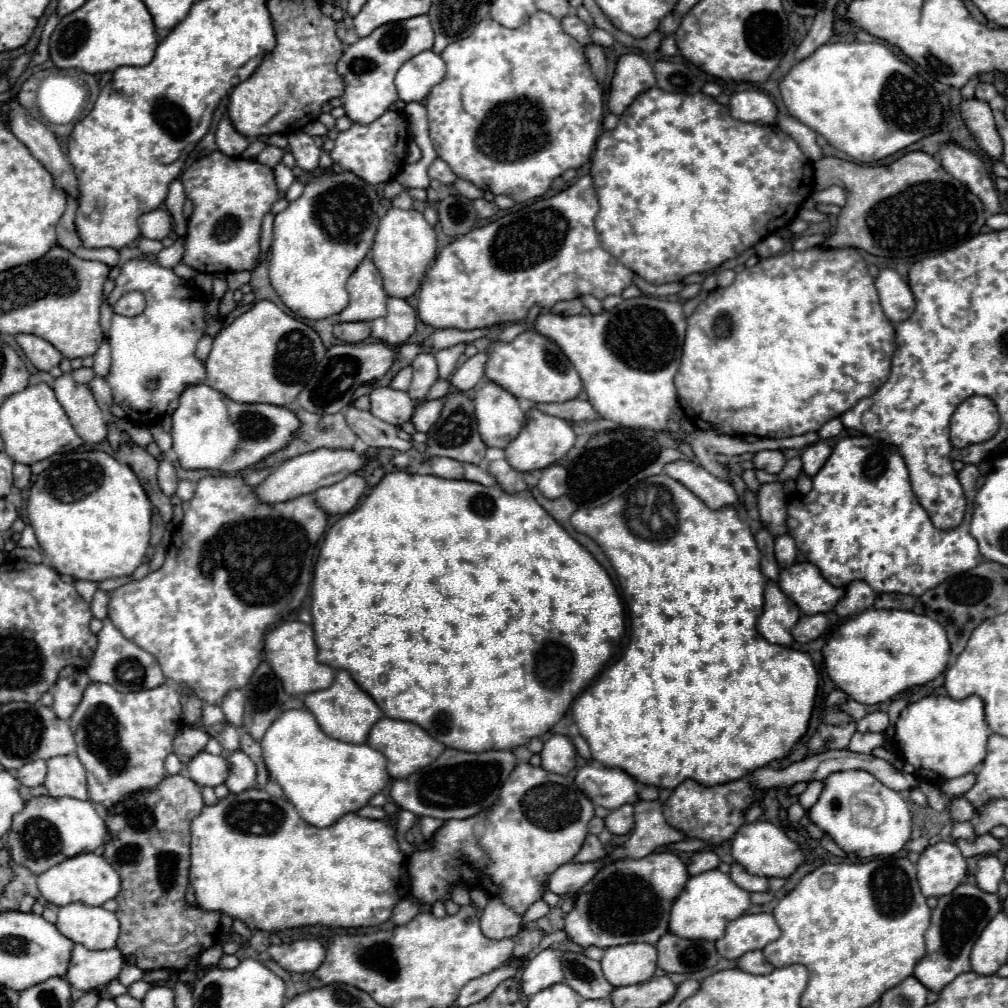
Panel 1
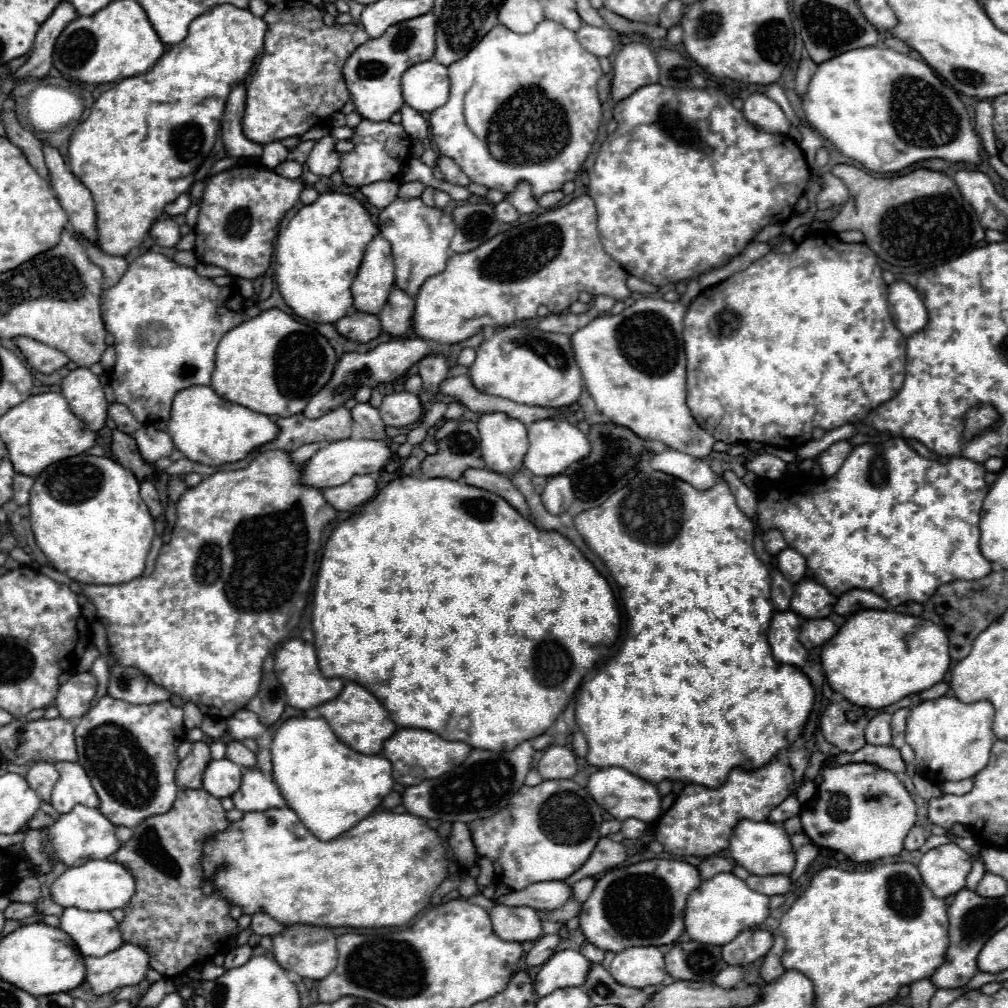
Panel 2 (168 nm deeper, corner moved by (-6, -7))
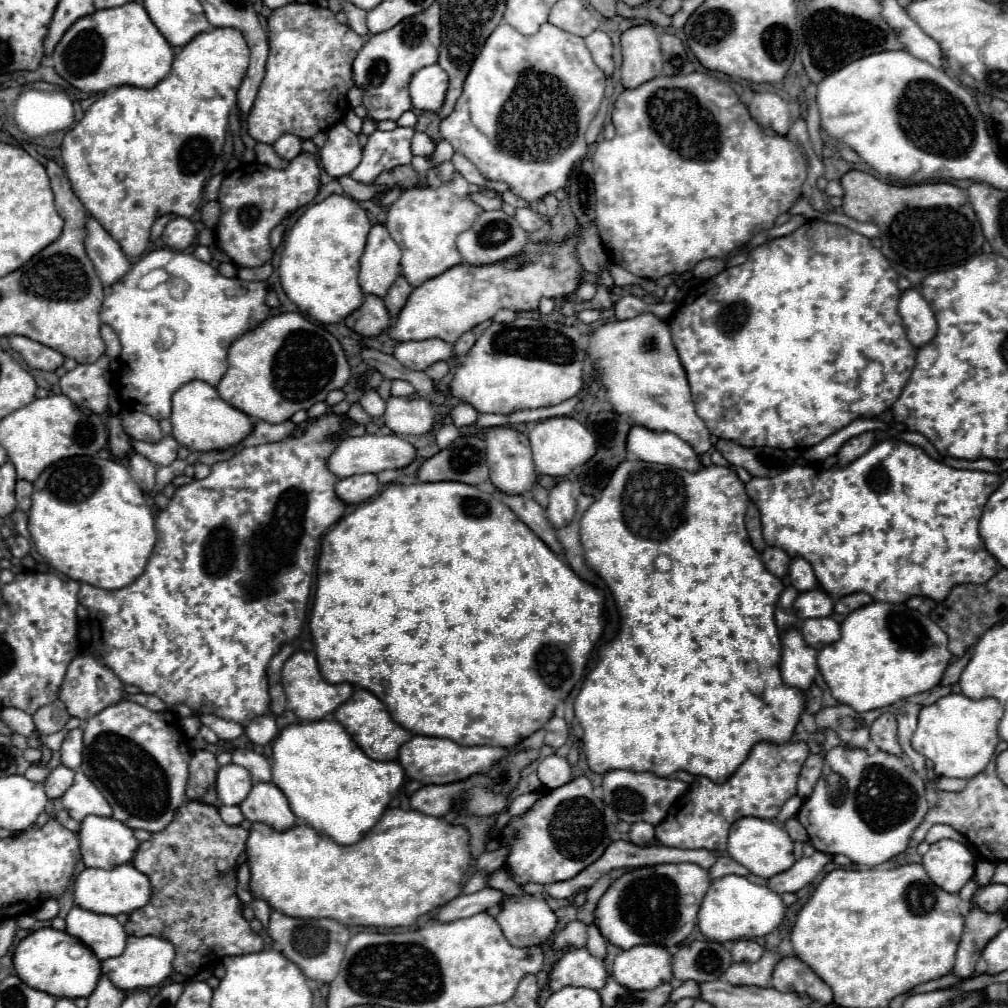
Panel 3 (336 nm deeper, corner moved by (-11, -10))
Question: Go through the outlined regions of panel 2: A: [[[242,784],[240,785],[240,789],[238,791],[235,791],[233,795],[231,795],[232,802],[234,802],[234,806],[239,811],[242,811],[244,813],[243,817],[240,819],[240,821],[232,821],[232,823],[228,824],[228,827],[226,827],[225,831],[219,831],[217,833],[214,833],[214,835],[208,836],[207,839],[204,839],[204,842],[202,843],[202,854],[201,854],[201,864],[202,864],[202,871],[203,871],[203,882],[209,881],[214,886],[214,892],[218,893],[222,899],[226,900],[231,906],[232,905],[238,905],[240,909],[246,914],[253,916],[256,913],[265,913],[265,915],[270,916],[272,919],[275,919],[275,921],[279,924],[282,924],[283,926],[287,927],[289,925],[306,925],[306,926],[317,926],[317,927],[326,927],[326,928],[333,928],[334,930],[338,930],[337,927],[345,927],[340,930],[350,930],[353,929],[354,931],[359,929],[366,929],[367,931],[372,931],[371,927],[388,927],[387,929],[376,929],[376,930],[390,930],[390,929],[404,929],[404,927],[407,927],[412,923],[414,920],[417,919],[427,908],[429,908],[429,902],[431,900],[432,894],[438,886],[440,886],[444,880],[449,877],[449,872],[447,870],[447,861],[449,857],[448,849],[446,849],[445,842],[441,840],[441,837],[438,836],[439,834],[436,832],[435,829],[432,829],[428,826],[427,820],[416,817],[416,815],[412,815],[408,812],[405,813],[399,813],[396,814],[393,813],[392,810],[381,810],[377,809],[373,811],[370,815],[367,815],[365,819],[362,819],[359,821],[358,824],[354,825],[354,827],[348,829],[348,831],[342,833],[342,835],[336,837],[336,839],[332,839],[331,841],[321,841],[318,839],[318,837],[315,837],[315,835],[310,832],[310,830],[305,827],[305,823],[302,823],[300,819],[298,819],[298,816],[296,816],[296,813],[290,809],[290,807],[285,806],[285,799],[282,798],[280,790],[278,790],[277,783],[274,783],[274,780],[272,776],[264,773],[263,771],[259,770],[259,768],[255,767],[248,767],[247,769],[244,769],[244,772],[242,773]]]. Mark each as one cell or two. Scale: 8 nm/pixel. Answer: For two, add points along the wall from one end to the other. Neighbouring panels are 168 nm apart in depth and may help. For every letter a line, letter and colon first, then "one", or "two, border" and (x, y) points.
A: two, border (284, 806), (275, 806), (264, 810), (249, 810), (244, 813)

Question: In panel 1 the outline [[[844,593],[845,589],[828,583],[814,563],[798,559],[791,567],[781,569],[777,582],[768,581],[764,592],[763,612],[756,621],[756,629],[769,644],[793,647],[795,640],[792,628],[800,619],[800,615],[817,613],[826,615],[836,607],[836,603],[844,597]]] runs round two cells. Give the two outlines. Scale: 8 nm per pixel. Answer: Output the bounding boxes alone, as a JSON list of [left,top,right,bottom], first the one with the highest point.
[[777,559,845,615],[756,581,802,647]]

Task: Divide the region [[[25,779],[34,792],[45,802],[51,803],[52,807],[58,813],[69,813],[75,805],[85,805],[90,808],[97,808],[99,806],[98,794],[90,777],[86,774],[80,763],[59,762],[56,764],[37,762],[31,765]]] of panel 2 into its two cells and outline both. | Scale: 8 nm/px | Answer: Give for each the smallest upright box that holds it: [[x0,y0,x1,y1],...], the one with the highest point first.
[[25,762,60,802],[49,762,99,813]]

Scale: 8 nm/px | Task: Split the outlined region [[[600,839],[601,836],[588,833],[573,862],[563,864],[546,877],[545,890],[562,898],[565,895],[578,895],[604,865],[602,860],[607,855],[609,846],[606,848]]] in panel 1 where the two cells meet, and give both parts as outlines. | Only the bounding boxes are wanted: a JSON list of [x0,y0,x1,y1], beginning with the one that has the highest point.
[[573,833,609,864],[545,860,603,898]]

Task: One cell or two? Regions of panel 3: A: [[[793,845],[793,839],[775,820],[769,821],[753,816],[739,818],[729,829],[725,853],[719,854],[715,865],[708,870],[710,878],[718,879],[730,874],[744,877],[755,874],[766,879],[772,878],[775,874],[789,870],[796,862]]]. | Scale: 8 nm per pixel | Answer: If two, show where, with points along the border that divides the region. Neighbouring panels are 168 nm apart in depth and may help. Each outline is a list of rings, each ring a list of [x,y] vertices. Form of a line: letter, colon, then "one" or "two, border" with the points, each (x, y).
A: two, border (724, 853), (738, 861), (750, 873)

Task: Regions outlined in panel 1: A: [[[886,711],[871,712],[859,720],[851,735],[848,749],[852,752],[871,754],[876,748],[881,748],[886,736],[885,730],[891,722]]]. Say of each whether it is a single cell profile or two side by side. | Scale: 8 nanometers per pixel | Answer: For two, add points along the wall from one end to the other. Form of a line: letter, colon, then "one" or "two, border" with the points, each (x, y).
A: two, border (855, 730), (860, 732), (883, 732)

